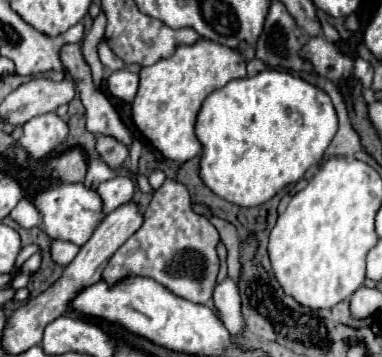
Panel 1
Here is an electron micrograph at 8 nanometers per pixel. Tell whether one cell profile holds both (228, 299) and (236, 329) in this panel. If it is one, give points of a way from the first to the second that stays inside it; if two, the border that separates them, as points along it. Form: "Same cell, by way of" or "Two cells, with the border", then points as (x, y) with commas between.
Same cell, by way of (234, 314)

